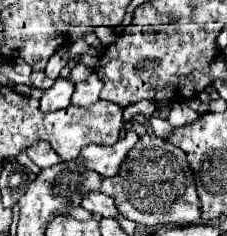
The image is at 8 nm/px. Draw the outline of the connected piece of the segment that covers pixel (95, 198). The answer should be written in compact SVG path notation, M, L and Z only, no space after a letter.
M90 192L82 198L82 208L86 208L92 214L104 216L104 218L116 218L120 212L116 212L116 204L110 196L102 192Z

